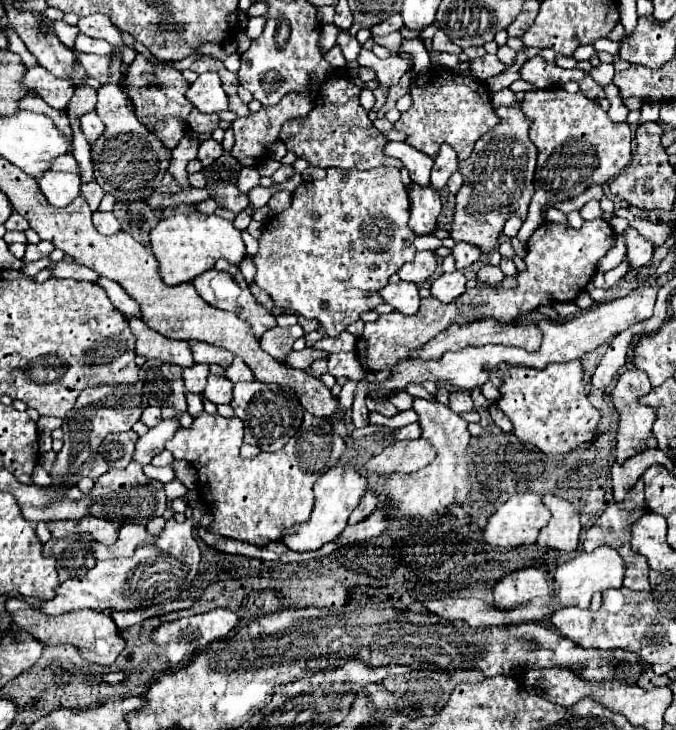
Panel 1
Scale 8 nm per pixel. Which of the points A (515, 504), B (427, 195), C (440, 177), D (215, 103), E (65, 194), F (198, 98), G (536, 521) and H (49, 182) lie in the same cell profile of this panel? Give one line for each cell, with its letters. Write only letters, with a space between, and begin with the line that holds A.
A G
B
C
D F
E H

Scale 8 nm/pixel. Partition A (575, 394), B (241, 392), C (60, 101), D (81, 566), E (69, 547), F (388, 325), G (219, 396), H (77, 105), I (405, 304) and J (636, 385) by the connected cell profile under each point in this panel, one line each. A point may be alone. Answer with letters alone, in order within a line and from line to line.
A
B
C
D E
F
G
H
I
J

